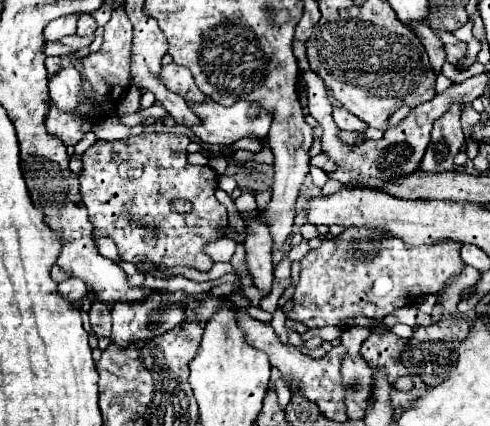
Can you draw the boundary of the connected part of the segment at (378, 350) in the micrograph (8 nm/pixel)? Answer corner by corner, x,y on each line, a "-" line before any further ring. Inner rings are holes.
392,331
388,333
372,333
364,343
362,343
362,357
368,361
372,367
372,373
378,369
384,369
388,383
392,385
400,375
406,375
406,367
400,361
402,349
408,345
408,339
394,335

